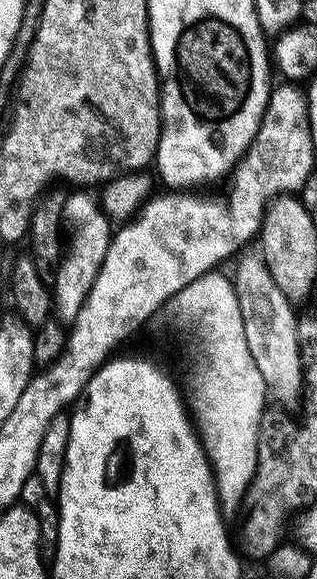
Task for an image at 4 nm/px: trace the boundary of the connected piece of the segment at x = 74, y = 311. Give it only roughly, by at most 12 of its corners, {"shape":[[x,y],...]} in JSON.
{"shape":[[77,189],[57,279],[55,315],[74,322],[111,249],[102,204]]}

